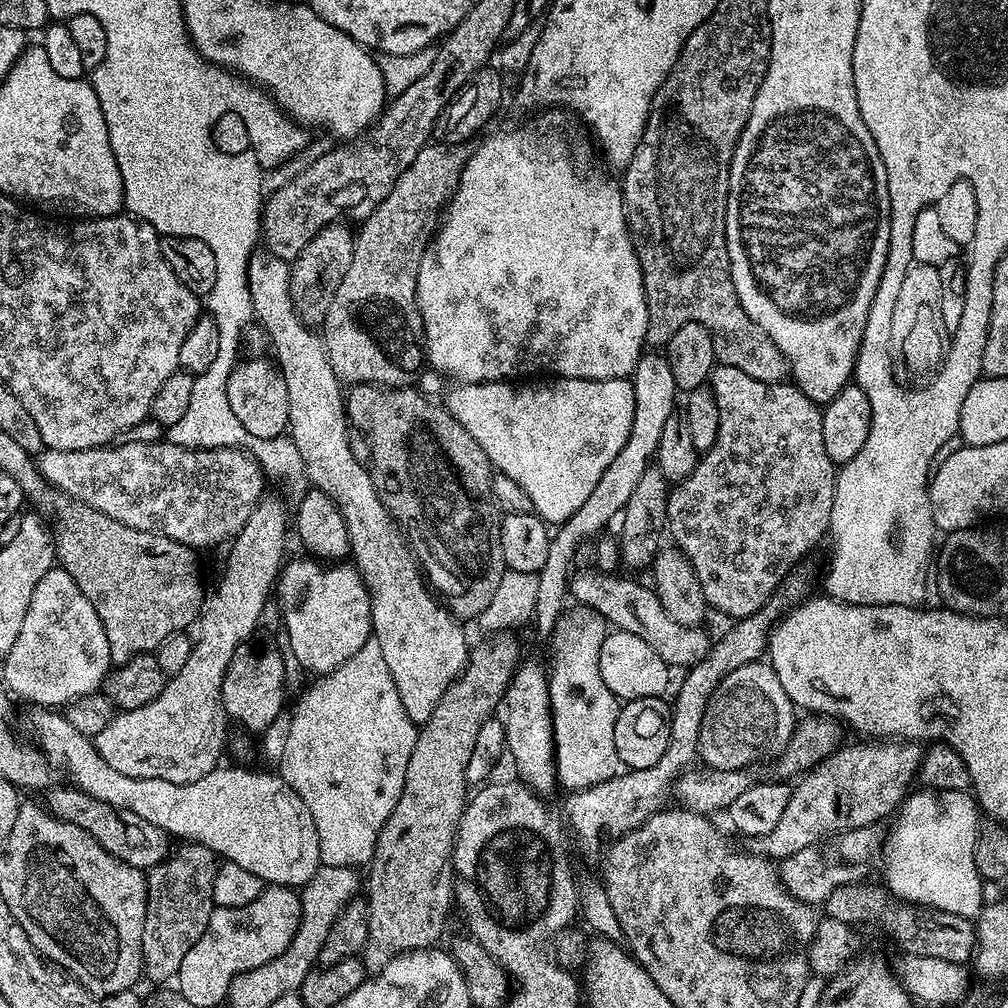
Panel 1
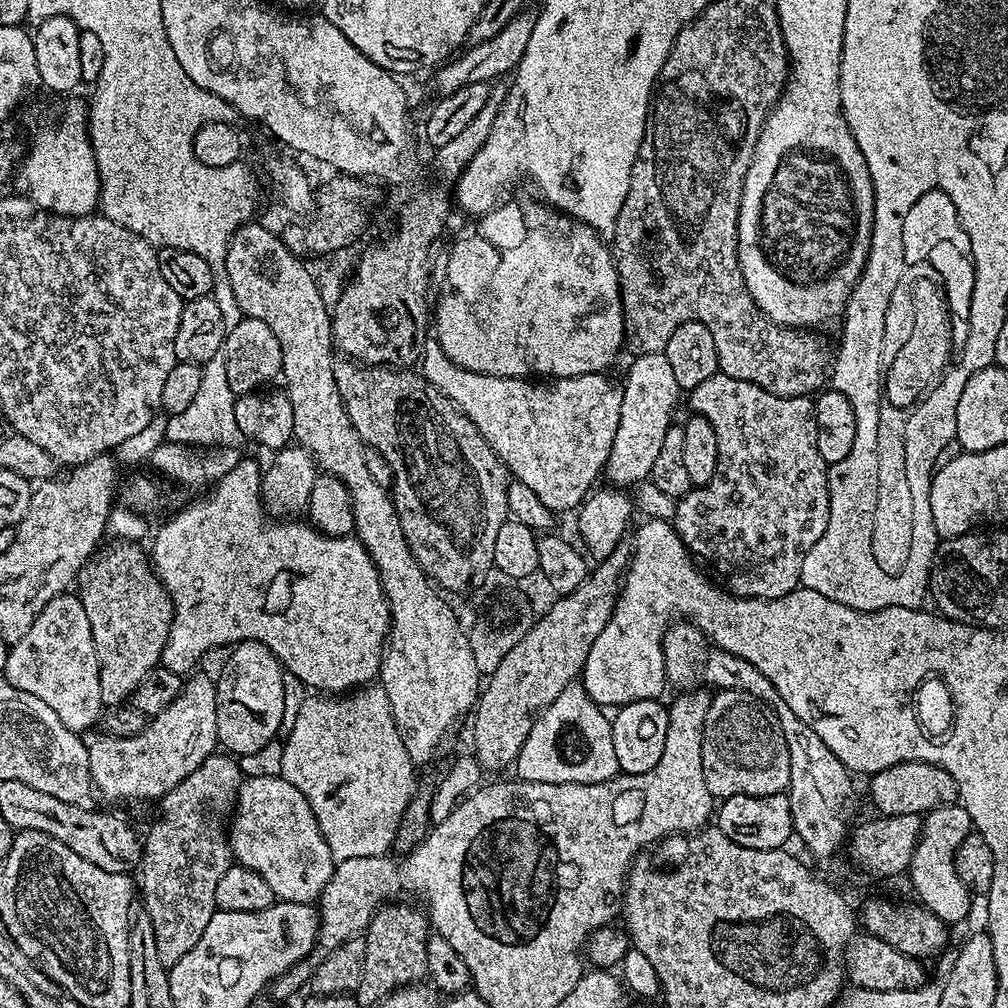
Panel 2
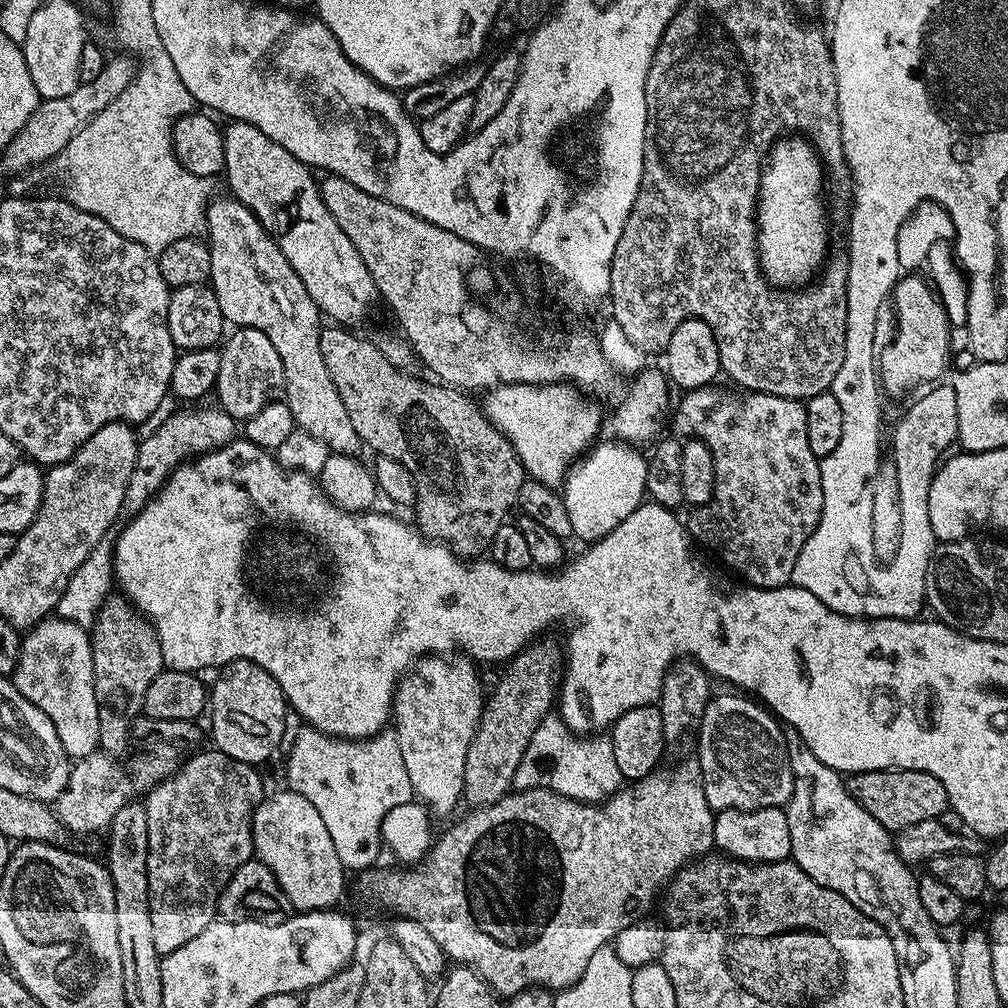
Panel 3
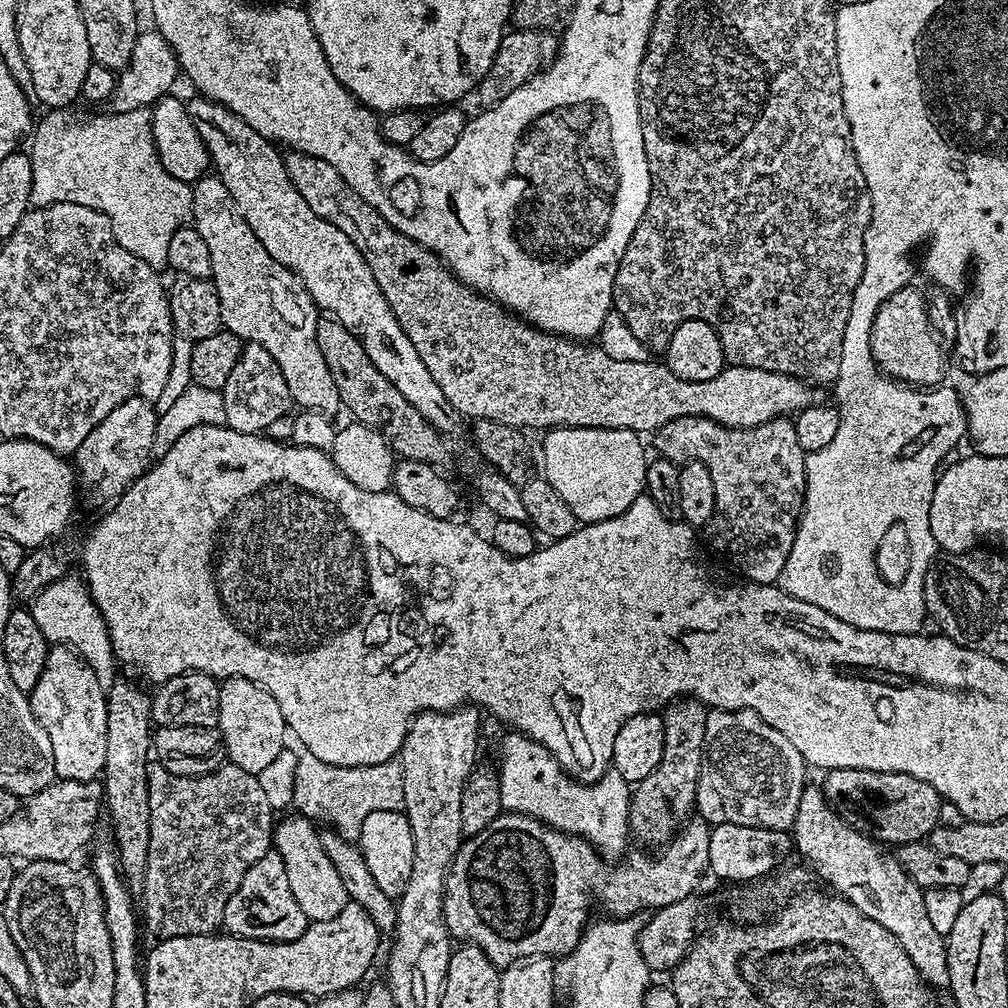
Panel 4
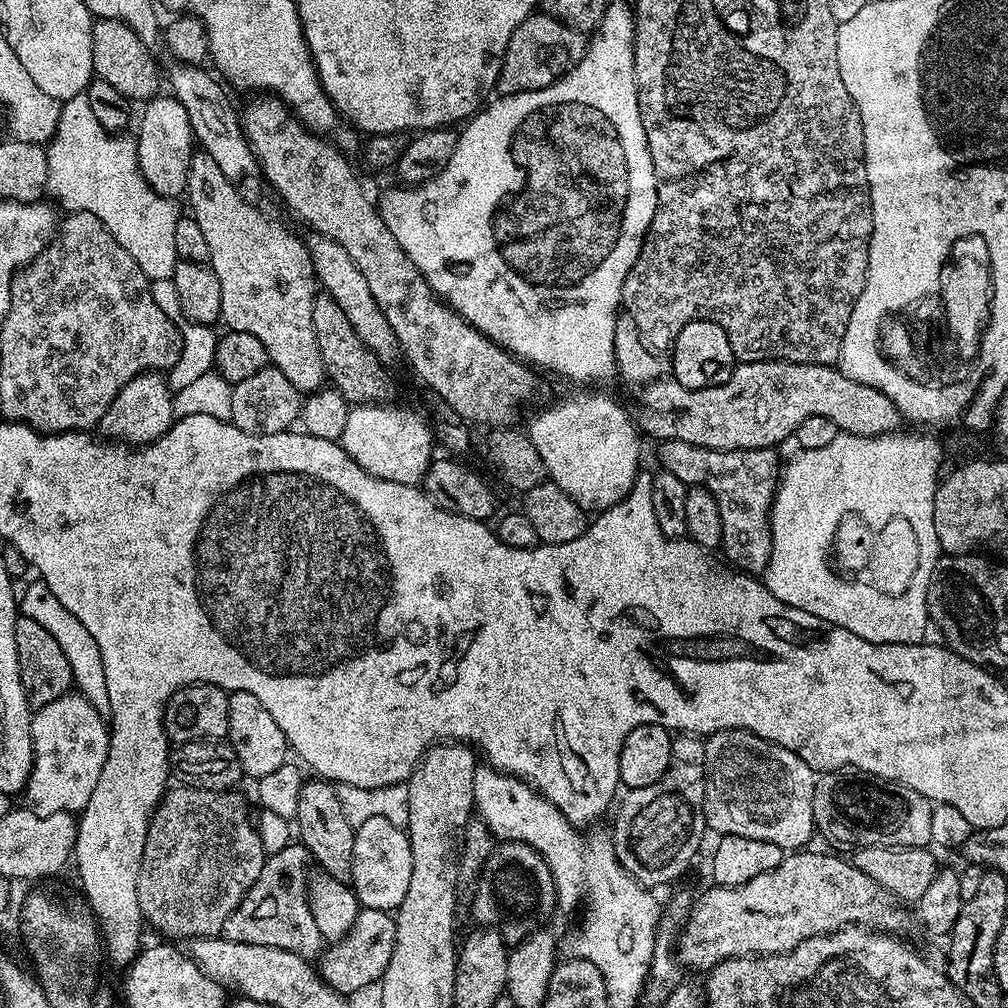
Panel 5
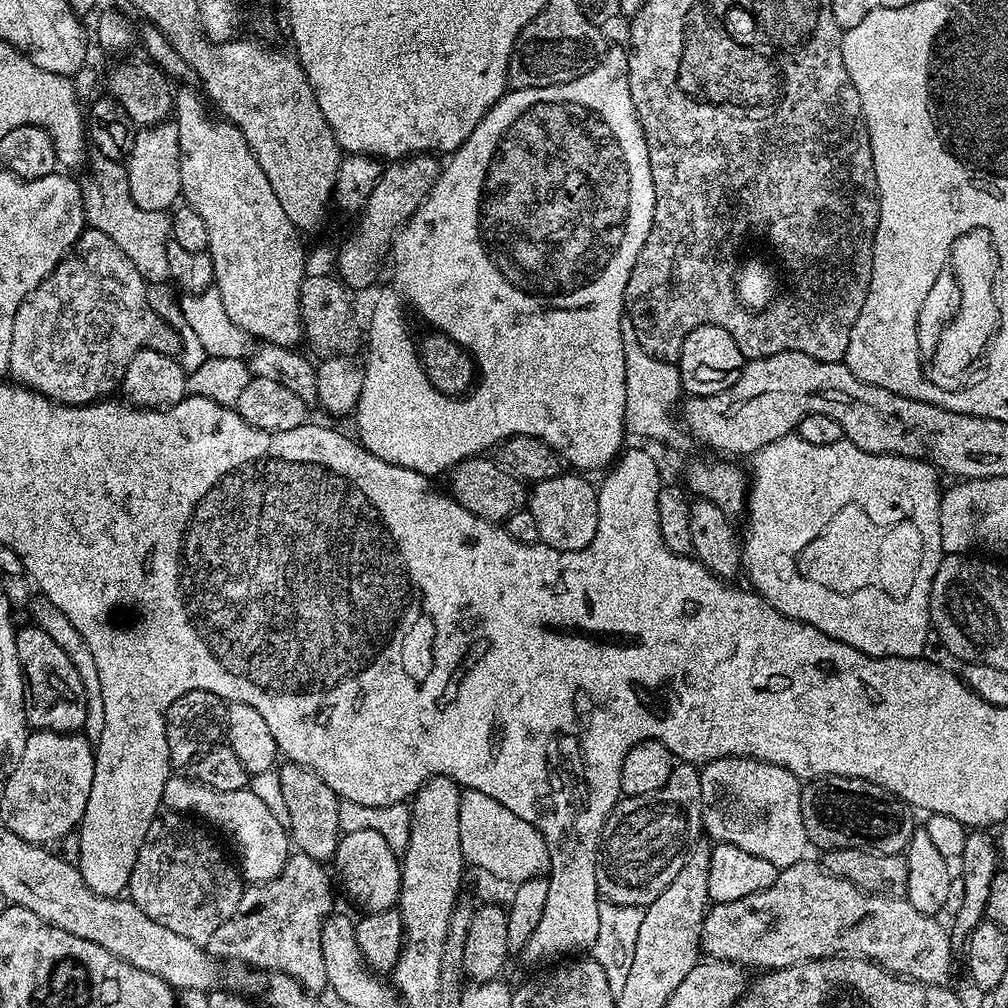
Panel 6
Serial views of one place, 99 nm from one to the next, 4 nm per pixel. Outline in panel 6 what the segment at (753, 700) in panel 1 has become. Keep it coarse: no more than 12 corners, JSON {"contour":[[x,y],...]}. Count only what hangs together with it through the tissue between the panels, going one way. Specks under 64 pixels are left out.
{"contour":[[752,756],[700,768],[703,831],[777,870],[809,855],[800,777]]}

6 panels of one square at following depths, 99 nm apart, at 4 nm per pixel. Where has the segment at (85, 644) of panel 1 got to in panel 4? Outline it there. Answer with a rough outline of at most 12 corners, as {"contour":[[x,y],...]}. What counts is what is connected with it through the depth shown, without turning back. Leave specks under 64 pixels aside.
{"contour":[[49,647],[28,705],[61,780],[96,780],[108,701],[88,663]]}

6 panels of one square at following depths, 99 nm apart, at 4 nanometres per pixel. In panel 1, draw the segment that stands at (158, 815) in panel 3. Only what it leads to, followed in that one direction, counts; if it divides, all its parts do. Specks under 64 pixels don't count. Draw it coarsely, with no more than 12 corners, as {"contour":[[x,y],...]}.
{"contour":[[218,856],[147,869],[143,975],[175,981],[210,922]]}

